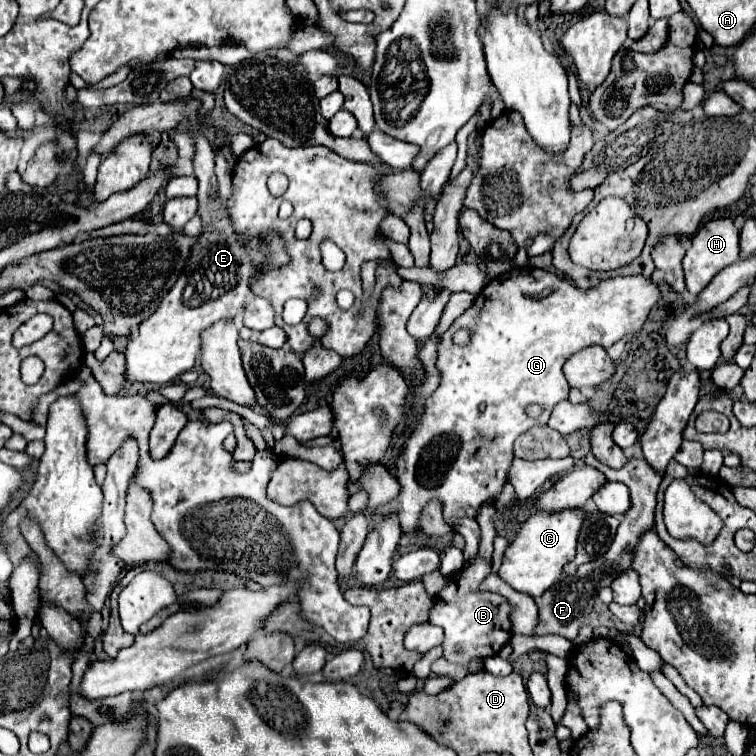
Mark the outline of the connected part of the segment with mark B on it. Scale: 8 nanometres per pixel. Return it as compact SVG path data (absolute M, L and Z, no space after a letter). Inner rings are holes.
M476 555L472 563L466 563L460 571L452 573L448 577L448 583L444 585L444 589L434 597L434 607L430 609L430 623L444 629L443 657L450 663L456 663L462 667L470 667L474 661L484 663L486 659L496 655L512 637L512 623L510 623L512 605L510 605L510 601L492 591L478 591L478 585L488 575L490 575L490 563L486 559L482 559L480 555ZM456 647L462 647L462 653L456 653Z

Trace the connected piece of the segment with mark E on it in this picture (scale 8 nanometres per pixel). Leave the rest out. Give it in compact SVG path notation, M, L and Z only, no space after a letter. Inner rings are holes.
M198 131L194 135L196 157L194 173L198 179L198 213L204 223L204 231L196 237L190 257L182 269L182 275L160 301L156 313L140 323L138 335L130 339L126 349L126 379L130 383L148 381L156 385L170 383L182 373L194 367L196 357L202 349L200 333L220 319L232 319L238 309L246 307L250 297L250 279L258 271L270 271L290 263L286 243L282 235L268 231L262 235L242 237L234 233L228 209L218 195L218 181L214 175L214 153L210 141ZM196 305L196 307L190 307Z

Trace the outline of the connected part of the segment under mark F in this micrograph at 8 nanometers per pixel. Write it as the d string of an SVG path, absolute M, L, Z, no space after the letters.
M590 452L583 458L583 461L594 465L596 469L602 469L602 473L610 479L610 481L620 481L630 489L630 497L632 497L632 507L630 511L624 515L624 520L620 522L614 543L612 547L606 551L606 555L602 555L602 559L594 559L590 563L584 563L578 567L578 571L572 577L562 577L558 583L554 583L548 591L544 591L544 595L540 595L536 601L538 609L540 609L540 623L536 627L536 635L546 635L546 633L556 633L562 635L570 641L574 641L580 633L580 627L586 619L586 615L592 611L594 601L592 597L598 595L598 591L602 587L608 587L612 583L612 579L616 579L622 571L628 571L632 567L632 559L634 559L634 549L640 540L640 536L648 529L654 527L654 509L656 509L656 493L662 481L662 475L656 473L644 459L634 459L630 457L630 461L622 467L622 469L610 469L606 465L602 465L600 461L594 459Z

